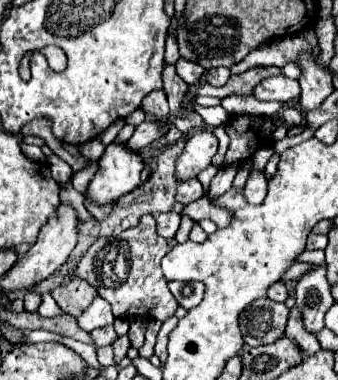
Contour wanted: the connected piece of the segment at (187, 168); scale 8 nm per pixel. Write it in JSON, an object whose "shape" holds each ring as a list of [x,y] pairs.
{"shape":[[[202,130],[190,136],[184,152],[176,160],[176,180],[184,182],[188,178],[196,178],[212,162],[216,146],[218,140],[212,130]]]}

